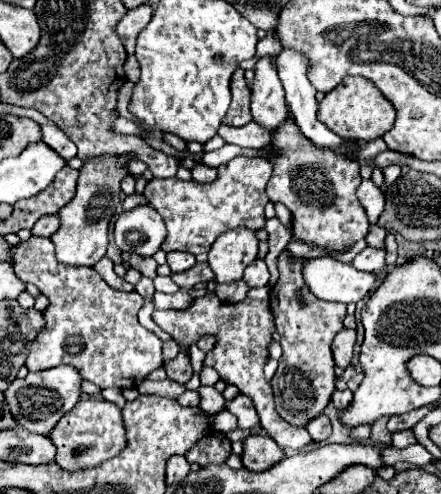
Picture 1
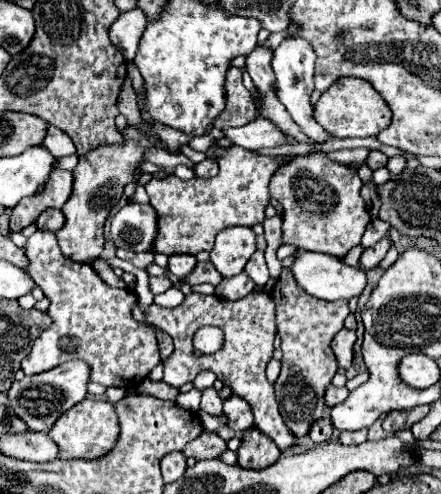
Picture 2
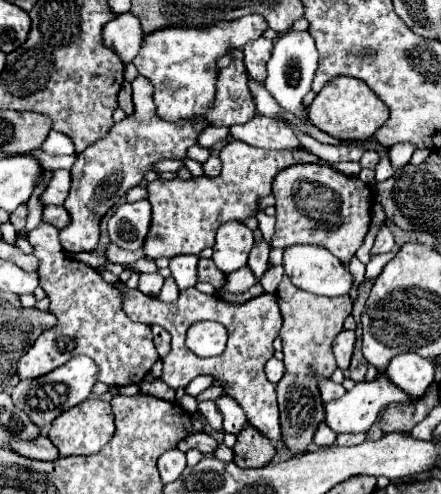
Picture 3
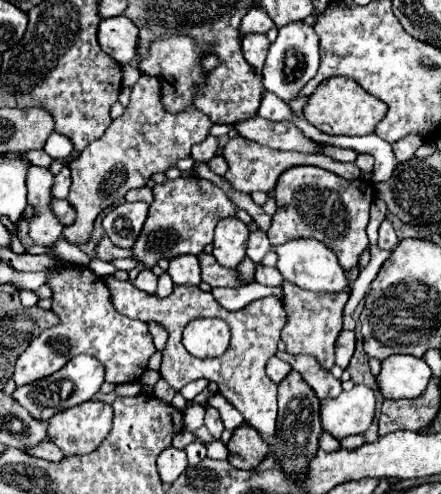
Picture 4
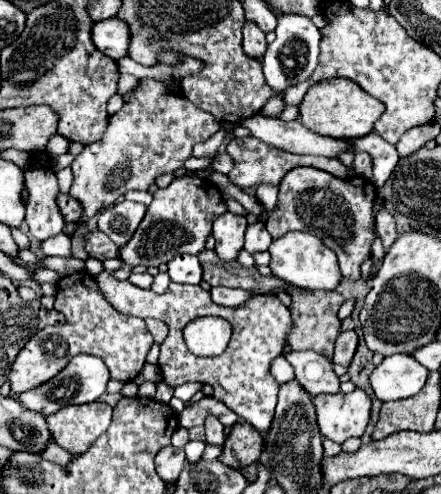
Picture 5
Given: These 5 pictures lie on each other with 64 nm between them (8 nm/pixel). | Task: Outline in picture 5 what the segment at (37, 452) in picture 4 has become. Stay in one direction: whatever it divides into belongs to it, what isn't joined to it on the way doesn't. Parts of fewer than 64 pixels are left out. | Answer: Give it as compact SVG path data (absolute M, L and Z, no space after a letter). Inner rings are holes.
M50 442L50 444L40 452L40 456L42 456L44 460L54 462L54 464L66 464L66 462L72 460L72 456L70 456L68 452L64 452L64 448L60 448L60 446L54 444L54 442Z

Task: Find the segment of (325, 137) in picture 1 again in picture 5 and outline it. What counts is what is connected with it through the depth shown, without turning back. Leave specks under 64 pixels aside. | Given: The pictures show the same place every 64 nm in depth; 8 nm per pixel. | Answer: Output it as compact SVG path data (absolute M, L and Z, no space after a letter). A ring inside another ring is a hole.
M284 14L282 18L278 18L276 40L268 46L262 62L266 84L274 92L284 94L290 86L308 80L318 66L318 44L320 44L320 30L310 22L310 18L298 14Z

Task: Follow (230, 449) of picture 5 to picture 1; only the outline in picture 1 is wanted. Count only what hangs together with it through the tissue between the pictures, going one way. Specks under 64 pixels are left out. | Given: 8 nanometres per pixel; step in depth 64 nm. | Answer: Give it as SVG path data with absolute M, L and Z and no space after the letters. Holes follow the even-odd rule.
M254 434L254 436L246 438L244 454L242 454L244 468L248 468L252 472L264 472L264 470L272 468L274 464L278 464L280 458L284 458L284 452L270 436Z

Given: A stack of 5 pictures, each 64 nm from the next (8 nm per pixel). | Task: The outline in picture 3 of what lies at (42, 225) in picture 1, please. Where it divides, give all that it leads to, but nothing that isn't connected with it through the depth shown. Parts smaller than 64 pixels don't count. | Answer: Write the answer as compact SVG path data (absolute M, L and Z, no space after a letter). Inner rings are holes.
M46 206L42 212L42 222L52 224L60 230L68 224L68 212L64 210L64 206Z

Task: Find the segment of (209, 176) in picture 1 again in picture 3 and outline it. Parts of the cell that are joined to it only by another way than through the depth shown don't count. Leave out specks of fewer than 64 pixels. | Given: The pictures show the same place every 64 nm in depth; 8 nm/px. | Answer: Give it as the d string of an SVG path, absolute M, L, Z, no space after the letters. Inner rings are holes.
M210 156L210 158L202 164L204 176L218 176L218 174L220 174L220 168L222 168L222 162L220 162L218 156Z

